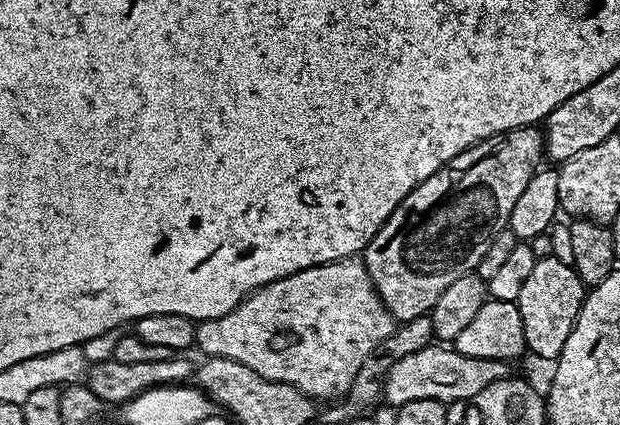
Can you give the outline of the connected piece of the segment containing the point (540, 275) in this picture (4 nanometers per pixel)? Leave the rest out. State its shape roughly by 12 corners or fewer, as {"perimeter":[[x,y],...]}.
{"perimeter":[[537,259],[516,298],[524,345],[555,361],[584,303],[570,263]]}

